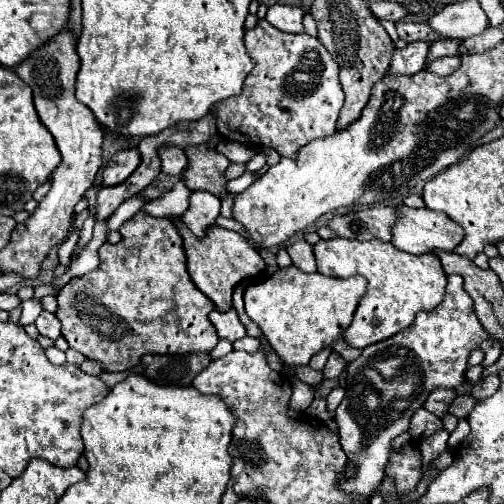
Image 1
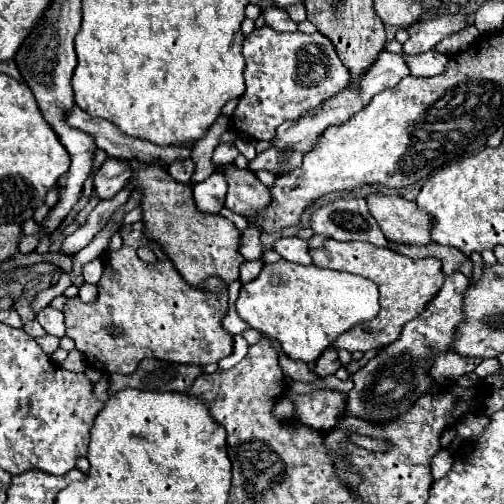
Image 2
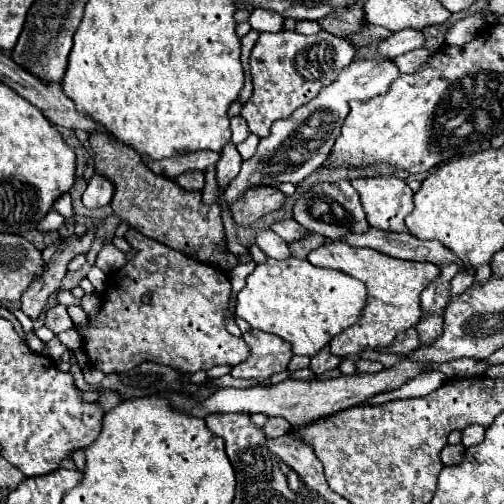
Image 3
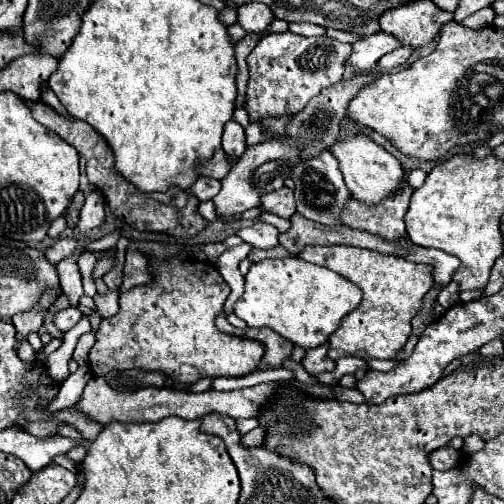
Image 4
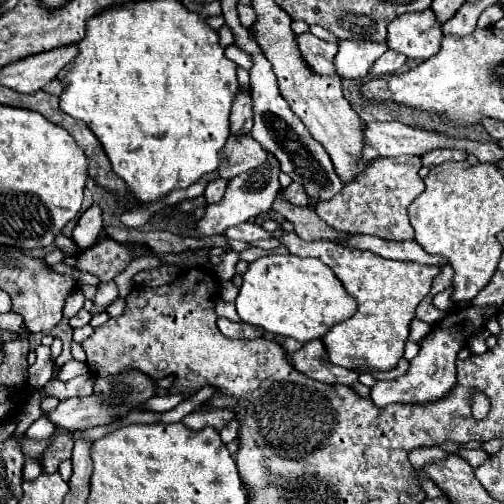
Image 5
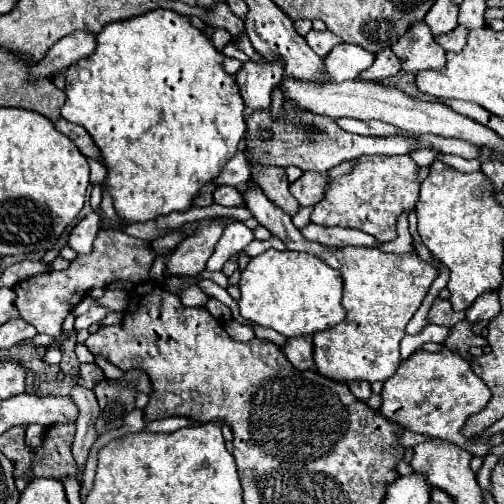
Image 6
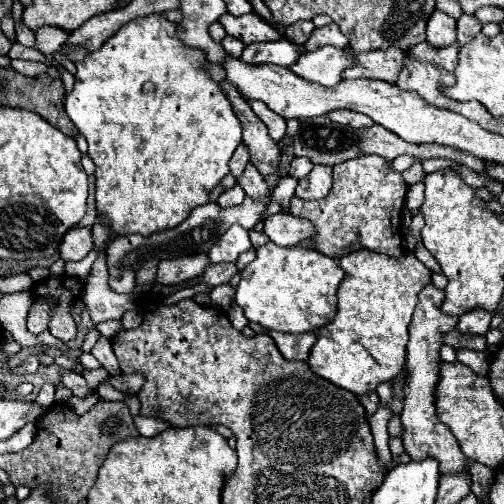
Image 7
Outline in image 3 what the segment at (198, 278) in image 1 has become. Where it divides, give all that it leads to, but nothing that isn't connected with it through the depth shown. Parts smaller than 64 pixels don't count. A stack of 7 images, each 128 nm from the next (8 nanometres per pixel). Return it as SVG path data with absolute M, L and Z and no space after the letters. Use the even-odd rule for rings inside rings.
M92 132L88 136L88 142L94 150L96 174L108 178L114 184L110 206L128 226L174 250L182 250L186 254L196 250L196 260L226 270L226 252L220 250L226 236L218 204L206 206L200 192L188 192L170 178L150 172L140 154L132 152L132 148L114 140L106 132Z

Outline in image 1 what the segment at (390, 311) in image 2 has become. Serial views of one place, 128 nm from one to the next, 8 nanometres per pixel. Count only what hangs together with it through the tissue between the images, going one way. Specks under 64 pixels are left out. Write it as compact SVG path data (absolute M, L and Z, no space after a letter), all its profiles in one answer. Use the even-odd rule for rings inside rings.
M332 238L320 240L314 246L314 256L318 262L318 272L326 276L348 278L354 274L362 274L364 278L368 278L368 282L372 282L372 300L360 302L350 328L342 336L346 344L358 350L392 338L400 330L406 330L414 322L418 312L428 312L436 308L444 298L446 274L442 270L440 258L434 254L406 254L394 248L390 242L382 240L358 242Z

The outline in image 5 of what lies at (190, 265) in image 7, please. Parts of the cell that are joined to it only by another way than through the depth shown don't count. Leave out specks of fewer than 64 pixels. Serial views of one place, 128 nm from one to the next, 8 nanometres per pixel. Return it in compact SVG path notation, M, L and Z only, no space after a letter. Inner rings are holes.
M262 164L260 168L256 168L252 172L244 172L244 174L236 176L236 178L232 178L228 188L226 188L224 202L208 204L206 214L198 222L198 236L208 238L208 236L214 236L214 234L224 234L230 226L242 224L248 218L258 216L260 212L268 212L272 208L276 192L280 190L278 172L280 172L280 164Z

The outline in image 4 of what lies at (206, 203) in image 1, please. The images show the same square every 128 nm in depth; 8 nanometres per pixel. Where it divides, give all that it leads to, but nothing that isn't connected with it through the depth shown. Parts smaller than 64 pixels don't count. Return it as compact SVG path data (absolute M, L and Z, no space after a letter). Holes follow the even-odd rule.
M236 120L226 122L224 136L222 136L222 148L232 158L244 154L244 150L246 150L246 134L244 134L244 128Z

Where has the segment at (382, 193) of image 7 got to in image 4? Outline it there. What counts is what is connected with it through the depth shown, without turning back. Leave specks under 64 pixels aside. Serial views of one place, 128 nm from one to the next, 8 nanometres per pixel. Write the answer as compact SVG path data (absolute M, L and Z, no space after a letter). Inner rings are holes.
M404 172L402 186L392 196L380 200L374 206L356 198L348 198L346 206L340 210L340 220L350 228L366 230L374 236L380 236L382 240L400 240L406 236L404 216L408 212L412 192L414 188L408 184L408 172Z

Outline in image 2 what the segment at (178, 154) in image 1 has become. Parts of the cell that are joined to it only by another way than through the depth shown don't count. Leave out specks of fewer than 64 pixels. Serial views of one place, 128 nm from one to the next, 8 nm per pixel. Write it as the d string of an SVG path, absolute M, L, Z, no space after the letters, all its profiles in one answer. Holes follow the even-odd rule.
M184 160L184 162L180 162L180 164L172 164L172 168L168 168L168 174L170 174L176 182L190 184L194 170L196 170L194 162L192 162L192 160Z

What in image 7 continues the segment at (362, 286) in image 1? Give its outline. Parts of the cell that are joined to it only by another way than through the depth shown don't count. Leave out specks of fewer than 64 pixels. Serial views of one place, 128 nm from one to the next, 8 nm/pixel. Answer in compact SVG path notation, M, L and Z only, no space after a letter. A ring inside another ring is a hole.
M268 242L256 248L256 260L240 270L240 278L236 302L250 322L258 322L266 330L300 334L326 326L334 318L336 288L344 278L344 270L336 260L312 248L280 248Z

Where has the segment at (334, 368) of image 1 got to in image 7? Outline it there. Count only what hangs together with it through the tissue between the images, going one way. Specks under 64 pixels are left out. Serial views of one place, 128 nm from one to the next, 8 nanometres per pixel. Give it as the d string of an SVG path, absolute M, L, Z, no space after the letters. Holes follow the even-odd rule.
M268 332L268 336L276 342L278 350L286 360L306 360L312 344L316 342L314 332L304 334L284 334L284 332ZM372 392L372 396L360 396L360 402L362 402L362 406L366 408L368 418L370 418L370 416L378 410L378 406L380 406L380 398L378 398L376 392Z

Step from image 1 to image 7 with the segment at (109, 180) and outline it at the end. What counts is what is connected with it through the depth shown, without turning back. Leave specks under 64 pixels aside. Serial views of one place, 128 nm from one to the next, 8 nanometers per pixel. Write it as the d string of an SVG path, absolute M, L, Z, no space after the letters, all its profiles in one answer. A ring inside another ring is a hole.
M72 228L60 244L60 258L64 262L78 262L92 250L92 232L88 228Z

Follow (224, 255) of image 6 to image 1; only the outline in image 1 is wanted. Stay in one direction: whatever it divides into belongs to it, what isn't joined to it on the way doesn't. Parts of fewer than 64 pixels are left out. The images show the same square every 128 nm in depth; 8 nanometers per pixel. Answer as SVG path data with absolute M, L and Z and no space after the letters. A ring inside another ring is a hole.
M296 240L294 244L290 244L286 248L286 252L290 254L292 262L302 268L304 272L316 272L316 260L314 260L314 252L312 246L306 240Z

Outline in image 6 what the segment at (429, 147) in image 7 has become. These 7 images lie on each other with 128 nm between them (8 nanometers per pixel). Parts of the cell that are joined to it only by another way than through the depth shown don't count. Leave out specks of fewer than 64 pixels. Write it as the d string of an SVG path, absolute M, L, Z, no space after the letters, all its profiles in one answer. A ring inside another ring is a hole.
M286 104L278 118L272 116L270 108L256 110L254 114L246 116L248 133L245 136L245 152L250 152L256 162L264 166L300 166L302 170L330 170L346 160L358 158L362 154L384 154L384 156L400 156L410 154L418 140L410 136L356 136L344 132L336 120L328 116L316 116L312 112L304 112ZM260 130L272 130L272 140L261 141Z

